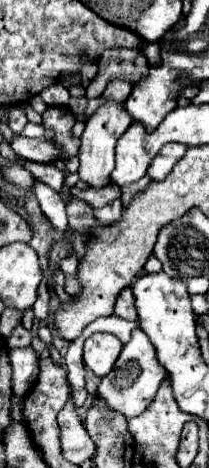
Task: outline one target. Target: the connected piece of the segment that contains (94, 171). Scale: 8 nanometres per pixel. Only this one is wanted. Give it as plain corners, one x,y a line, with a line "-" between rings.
105,103
101,105
89,119
87,127
81,135
81,149
79,149
79,177
93,189
101,189
111,183
111,171
115,169
115,143
125,133
125,129
131,125
131,117
119,103

